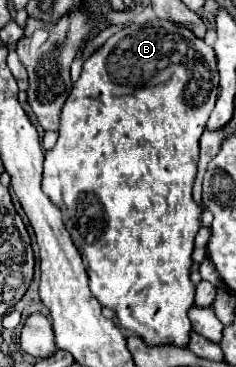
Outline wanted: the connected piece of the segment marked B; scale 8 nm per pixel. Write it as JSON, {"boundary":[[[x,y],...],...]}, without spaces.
{"boundary":[[[146,21],[142,25],[132,23],[116,31],[94,55],[90,55],[84,61],[82,75],[74,83],[72,93],[68,95],[62,115],[60,115],[60,129],[58,129],[58,141],[56,145],[46,151],[44,157],[44,181],[42,189],[44,193],[60,207],[64,225],[78,247],[80,255],[86,261],[86,271],[90,277],[90,291],[92,295],[100,301],[100,305],[110,307],[116,311],[116,317],[122,327],[134,331],[140,335],[146,343],[150,345],[160,345],[160,343],[172,343],[186,347],[188,335],[190,335],[190,319],[186,317],[188,309],[194,305],[194,283],[190,281],[190,265],[192,265],[192,247],[194,247],[194,237],[200,229],[200,213],[202,209],[194,203],[192,199],[192,183],[196,177],[196,163],[198,163],[198,141],[200,135],[204,133],[206,121],[210,117],[210,111],[214,109],[216,103],[216,93],[220,87],[220,73],[216,67],[216,53],[212,47],[208,47],[200,37],[196,37],[192,31],[186,27],[180,27],[172,21]]]}

